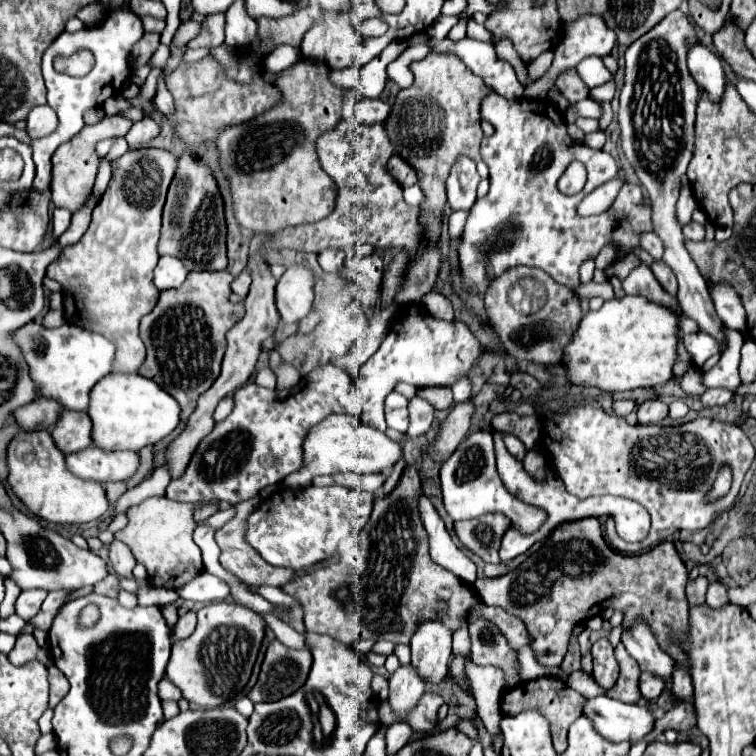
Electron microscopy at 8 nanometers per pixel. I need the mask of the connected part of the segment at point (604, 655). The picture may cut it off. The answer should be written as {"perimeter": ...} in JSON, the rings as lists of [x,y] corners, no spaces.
{"perimeter":[[[599,638],[591,648],[591,656],[593,656],[593,676],[599,682],[599,686],[605,690],[613,688],[619,678],[619,664],[613,656],[613,646],[609,644],[609,640]]]}

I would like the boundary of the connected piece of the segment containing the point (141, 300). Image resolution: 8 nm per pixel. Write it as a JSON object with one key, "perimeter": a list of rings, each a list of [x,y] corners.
{"perimeter":[[[159,148],[129,150],[121,158],[117,158],[113,162],[113,178],[109,182],[109,188],[103,194],[97,208],[93,210],[93,220],[87,232],[75,246],[63,250],[63,254],[47,268],[47,276],[57,280],[63,288],[67,322],[83,326],[91,332],[99,332],[111,342],[115,342],[115,372],[135,374],[145,360],[145,344],[139,336],[139,322],[145,314],[149,314],[155,308],[159,298],[159,290],[153,286],[153,268],[159,262],[157,242],[161,228],[161,210],[175,170],[177,158],[171,152]]]}

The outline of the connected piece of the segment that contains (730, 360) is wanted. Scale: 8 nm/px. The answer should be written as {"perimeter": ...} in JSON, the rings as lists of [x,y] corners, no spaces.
{"perimeter":[[[723,330],[725,334],[729,334],[729,348],[721,354],[721,360],[703,374],[703,384],[707,388],[727,388],[731,392],[735,392],[741,386],[741,378],[739,378],[739,360],[741,360],[741,346],[743,346],[743,334],[737,330]]]}

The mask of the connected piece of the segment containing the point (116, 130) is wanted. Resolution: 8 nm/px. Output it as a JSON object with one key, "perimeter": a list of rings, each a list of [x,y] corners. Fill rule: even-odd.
{"perimeter":[[[119,114],[117,116],[105,116],[99,124],[85,125],[71,142],[65,142],[55,150],[55,154],[53,154],[53,184],[51,184],[53,186],[51,188],[51,200],[55,206],[77,212],[85,204],[85,200],[91,194],[91,188],[93,188],[101,160],[95,151],[96,144],[103,139],[125,136],[131,126],[133,126],[133,122],[125,116],[119,116]],[[83,180],[85,180],[85,192],[79,192],[81,190],[79,184]]]}

